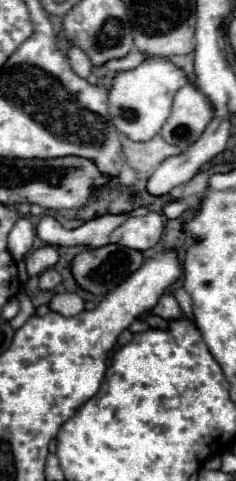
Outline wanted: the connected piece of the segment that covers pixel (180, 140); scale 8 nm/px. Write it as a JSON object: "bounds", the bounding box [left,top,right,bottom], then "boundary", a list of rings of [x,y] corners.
{"bounds":[161,84,211,150],"boundary":[[[185,84],[175,94],[173,110],[161,128],[161,138],[179,150],[187,150],[205,132],[211,114],[209,98],[193,84]]]}

